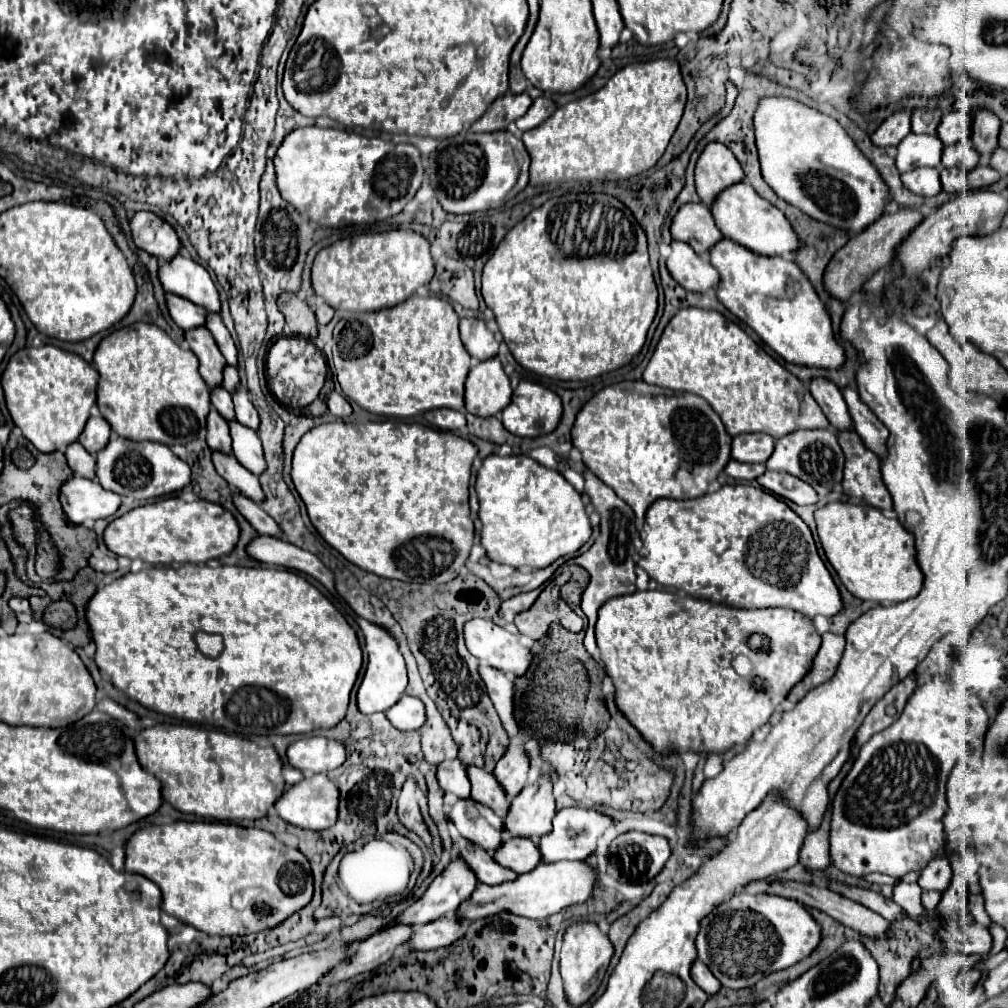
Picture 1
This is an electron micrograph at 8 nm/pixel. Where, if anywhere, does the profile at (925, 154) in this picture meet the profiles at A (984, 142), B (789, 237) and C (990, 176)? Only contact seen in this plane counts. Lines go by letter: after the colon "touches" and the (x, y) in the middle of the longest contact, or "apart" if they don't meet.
A: apart
B: apart
C: apart

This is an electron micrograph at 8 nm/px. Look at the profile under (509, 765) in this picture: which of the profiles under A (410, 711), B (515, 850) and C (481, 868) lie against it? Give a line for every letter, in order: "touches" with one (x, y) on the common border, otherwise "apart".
A: apart
B: apart
C: apart

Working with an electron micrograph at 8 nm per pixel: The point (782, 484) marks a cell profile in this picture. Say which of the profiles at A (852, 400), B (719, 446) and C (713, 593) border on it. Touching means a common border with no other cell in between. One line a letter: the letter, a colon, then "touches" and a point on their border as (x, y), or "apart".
A: apart
B: apart
C: touches (767, 490)

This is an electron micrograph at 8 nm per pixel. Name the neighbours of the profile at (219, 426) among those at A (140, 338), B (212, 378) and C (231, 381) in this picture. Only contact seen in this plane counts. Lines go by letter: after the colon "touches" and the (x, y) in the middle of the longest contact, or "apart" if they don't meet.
A: touches (205, 421)
B: apart
C: apart

